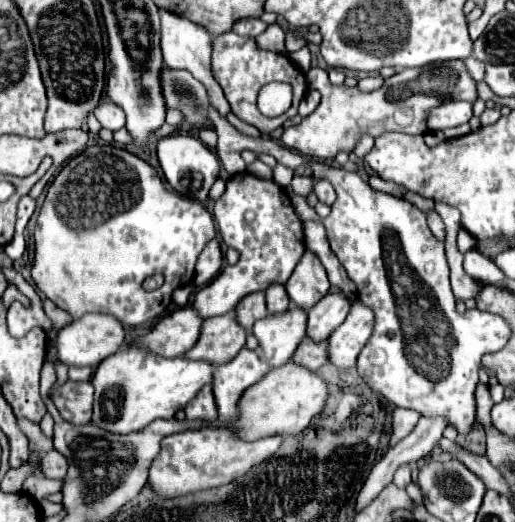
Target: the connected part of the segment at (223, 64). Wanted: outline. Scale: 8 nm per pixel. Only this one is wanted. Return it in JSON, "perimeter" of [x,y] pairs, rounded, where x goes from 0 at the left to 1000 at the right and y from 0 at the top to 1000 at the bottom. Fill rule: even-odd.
{"perimeter":[[[441,61],[441,65],[429,65],[429,69],[414,73],[414,80],[410,80],[410,134],[414,134],[417,153],[429,161],[433,176],[437,176],[437,188],[449,199],[449,215],[460,226],[468,226],[472,234],[495,241],[507,257],[530,253],[534,245],[550,241],[550,234],[557,226],[573,222],[577,203],[581,203],[588,180],[596,176],[592,142],[581,130],[573,130],[573,123],[553,103],[507,96],[491,73],[460,69],[456,61]],[[522,157],[557,157],[557,161],[569,165],[569,199],[557,215],[550,215],[538,226],[511,222],[499,207],[499,180],[503,180],[507,165],[515,165]]]}

